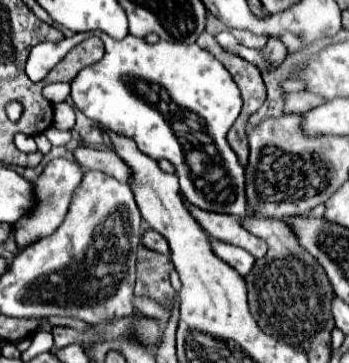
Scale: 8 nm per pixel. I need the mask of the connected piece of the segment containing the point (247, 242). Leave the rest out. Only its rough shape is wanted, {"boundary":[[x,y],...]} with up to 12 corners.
{"boundary":[[194,211],[192,217],[212,239],[242,247],[256,259],[266,243],[250,235],[228,215]]}

